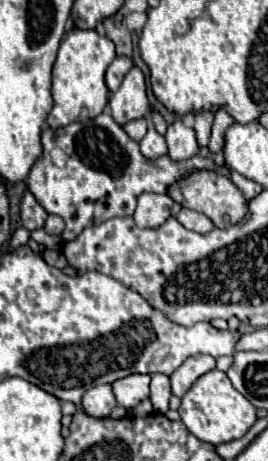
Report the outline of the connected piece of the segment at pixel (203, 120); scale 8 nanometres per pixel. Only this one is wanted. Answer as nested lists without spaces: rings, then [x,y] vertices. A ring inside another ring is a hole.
[[[199,113],[195,117],[195,133],[197,133],[197,145],[207,147],[209,135],[211,135],[211,125],[213,125],[213,113]]]

